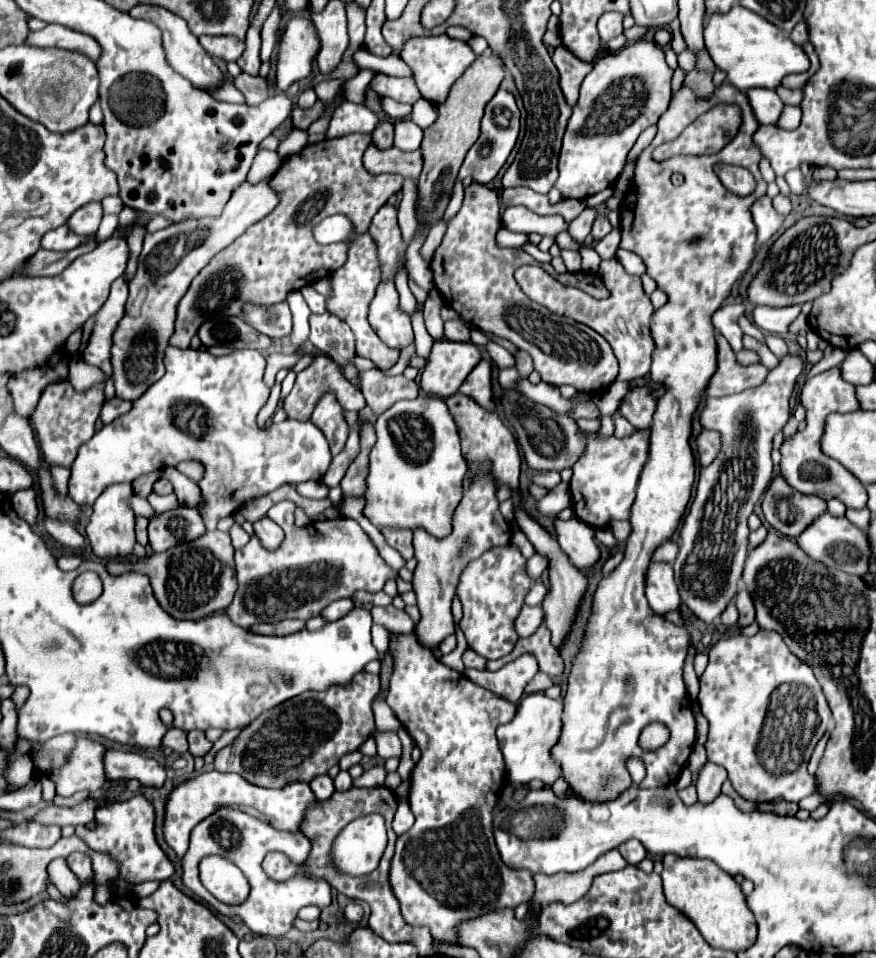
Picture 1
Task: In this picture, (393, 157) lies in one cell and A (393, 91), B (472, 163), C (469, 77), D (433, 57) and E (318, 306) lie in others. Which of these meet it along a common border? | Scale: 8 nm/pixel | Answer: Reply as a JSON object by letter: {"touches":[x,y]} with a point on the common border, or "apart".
{"A":"apart","B":"apart","C":{"touches":[422,164]},"D":"apart","E":"apart"}

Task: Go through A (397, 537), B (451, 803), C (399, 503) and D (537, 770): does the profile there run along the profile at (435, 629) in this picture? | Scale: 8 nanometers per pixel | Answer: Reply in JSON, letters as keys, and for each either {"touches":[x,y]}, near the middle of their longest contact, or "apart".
{"A":{"touches":[412,544]},"B":{"touches":[421,642]},"C":{"touches":[450,522]},"D":"apart"}

